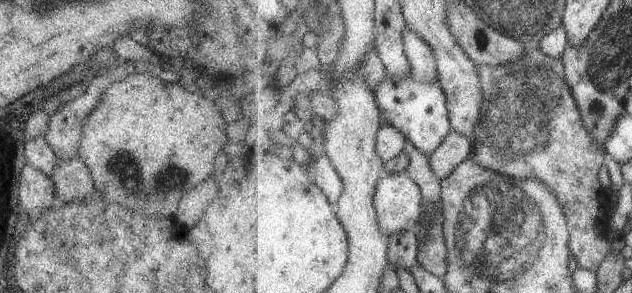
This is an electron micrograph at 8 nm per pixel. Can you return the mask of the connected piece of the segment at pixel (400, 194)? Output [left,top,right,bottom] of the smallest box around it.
[374,173,425,234]

